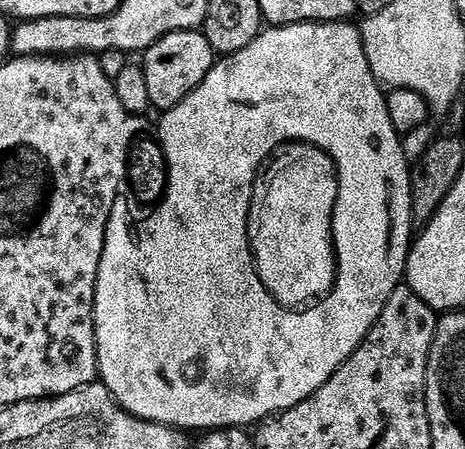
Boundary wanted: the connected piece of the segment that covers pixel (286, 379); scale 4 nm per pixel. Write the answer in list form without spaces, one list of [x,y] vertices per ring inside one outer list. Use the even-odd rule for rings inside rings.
[[[351,21],[311,22],[293,26],[273,26],[261,32],[256,39],[237,54],[224,56],[213,65],[212,70],[174,109],[167,111],[160,122],[158,141],[164,150],[168,175],[172,178],[172,190],[168,190],[168,202],[160,206],[160,214],[152,222],[144,222],[136,234],[118,232],[104,241],[102,260],[98,268],[94,320],[96,321],[96,351],[98,352],[98,378],[112,393],[113,400],[135,418],[154,424],[173,426],[176,430],[207,432],[210,430],[231,430],[252,428],[269,419],[273,414],[302,404],[309,398],[353,352],[363,344],[386,300],[396,287],[405,281],[408,269],[408,251],[414,241],[412,221],[412,172],[410,159],[404,149],[402,135],[390,124],[390,112],[386,112],[386,94],[372,74],[370,64],[364,55],[364,41],[360,31]],[[289,142],[305,142],[317,146],[332,157],[336,166],[338,194],[332,213],[332,247],[336,250],[336,282],[330,293],[315,304],[297,312],[285,308],[274,300],[272,293],[262,284],[252,259],[252,244],[248,240],[248,205],[252,202],[252,183],[265,162],[282,146]]]

